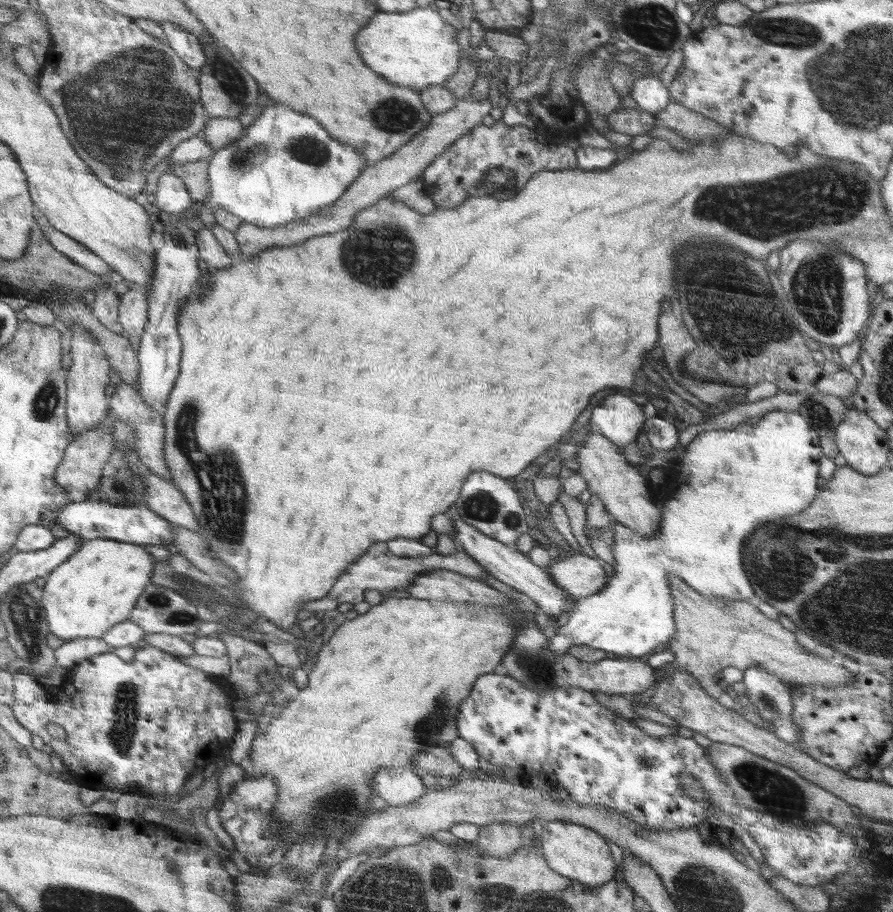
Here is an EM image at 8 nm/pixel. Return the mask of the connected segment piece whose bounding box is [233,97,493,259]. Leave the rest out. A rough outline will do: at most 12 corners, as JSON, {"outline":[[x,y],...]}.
{"outline":[[490,99],[458,100],[335,203],[291,223],[242,222],[245,259],[350,227],[358,212],[420,180],[454,140],[482,125]]}

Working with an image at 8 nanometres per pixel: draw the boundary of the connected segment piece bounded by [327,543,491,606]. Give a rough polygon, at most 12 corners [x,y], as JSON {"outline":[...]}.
{"outline":[[376,543],[350,564],[327,597],[358,604],[366,590],[408,588],[425,572],[483,581],[468,553],[398,557]]}

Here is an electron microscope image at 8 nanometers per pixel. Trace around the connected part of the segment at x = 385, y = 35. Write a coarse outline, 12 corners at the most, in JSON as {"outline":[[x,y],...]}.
{"outline":[[430,7],[378,12],[360,52],[394,84],[446,82],[462,48]]}

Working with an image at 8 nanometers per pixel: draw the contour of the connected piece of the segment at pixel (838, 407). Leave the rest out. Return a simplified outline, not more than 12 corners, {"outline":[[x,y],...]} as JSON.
{"outline":[[819,389],[798,412],[820,436],[823,456],[839,453],[835,428],[849,401]]}

